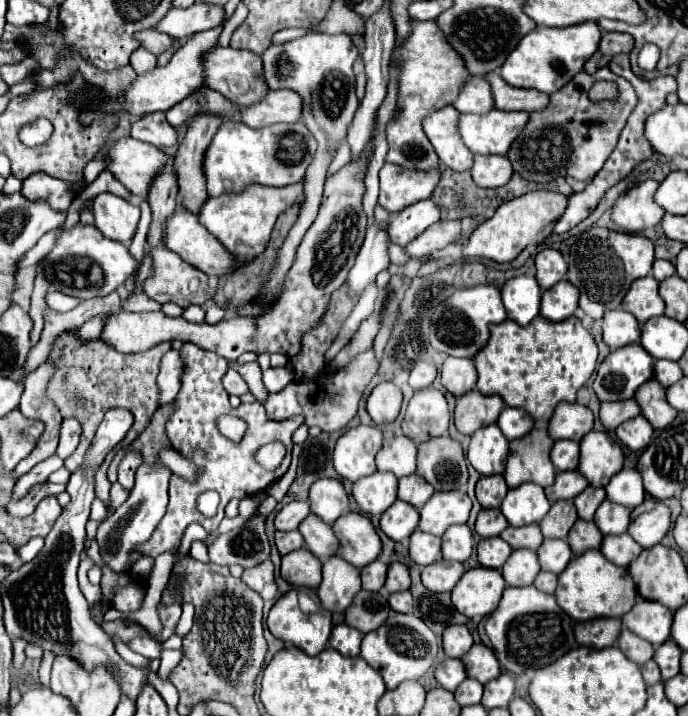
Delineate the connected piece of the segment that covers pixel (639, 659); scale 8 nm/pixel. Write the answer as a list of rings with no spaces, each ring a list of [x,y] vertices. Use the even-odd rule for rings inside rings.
[[[623,629],[621,635],[619,635],[619,641],[617,641],[617,647],[631,659],[635,661],[637,665],[643,665],[645,661],[649,661],[655,653],[653,645],[641,637],[637,637],[635,633],[631,633],[629,629]]]

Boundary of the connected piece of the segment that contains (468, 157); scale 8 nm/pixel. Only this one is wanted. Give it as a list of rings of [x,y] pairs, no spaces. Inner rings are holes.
[[[445,105],[425,117],[423,131],[445,167],[451,167],[453,171],[469,171],[473,165],[473,153],[457,135],[457,117],[459,111],[453,105]]]

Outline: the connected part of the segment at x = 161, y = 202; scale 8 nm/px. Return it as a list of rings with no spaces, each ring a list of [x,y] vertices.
[[[171,157],[171,161],[153,177],[149,193],[147,193],[147,201],[149,201],[151,213],[153,213],[153,221],[151,221],[151,229],[149,229],[149,237],[147,237],[147,245],[151,245],[151,247],[163,245],[163,221],[177,207],[175,197],[179,193],[179,185],[177,185],[173,161],[175,159]]]

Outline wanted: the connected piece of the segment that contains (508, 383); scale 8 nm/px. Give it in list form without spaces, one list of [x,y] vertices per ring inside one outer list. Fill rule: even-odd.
[[[535,317],[527,327],[515,321],[491,325],[489,343],[477,353],[477,387],[483,395],[499,395],[509,407],[525,409],[535,421],[549,421],[557,403],[573,403],[577,391],[591,377],[597,363],[597,345],[577,317],[553,323]]]

